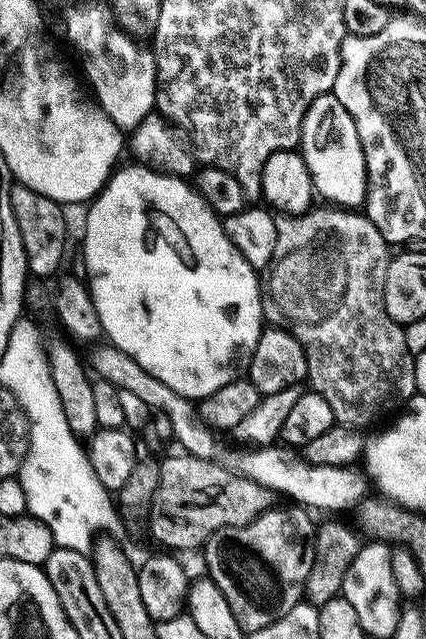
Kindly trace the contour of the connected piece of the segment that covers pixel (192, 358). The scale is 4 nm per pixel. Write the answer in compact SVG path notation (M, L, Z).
M132 164L129 170L117 169L109 177L105 187L91 199L88 210L88 223L84 226L84 266L88 269L86 281L92 292L94 308L98 312L101 331L108 334L107 341L116 349L126 352L150 376L162 380L166 388L170 388L181 399L199 400L218 392L226 384L230 384L247 367L252 359L254 348L260 339L262 329L262 311L260 309L260 278L257 271L244 259L242 252L234 248L234 244L226 236L224 223L211 208L205 204L191 185L188 186L183 177L157 174L147 166Z

